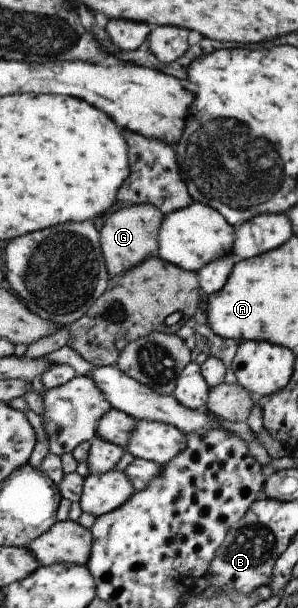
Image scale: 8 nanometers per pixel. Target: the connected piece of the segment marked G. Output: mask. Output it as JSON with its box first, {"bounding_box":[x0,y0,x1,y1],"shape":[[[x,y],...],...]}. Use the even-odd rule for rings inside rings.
{"bounding_box":[98,204,164,278],"shape":[[[132,204],[107,213],[98,223],[99,244],[110,278],[131,270],[157,251],[157,235],[164,215],[152,204]]]}

